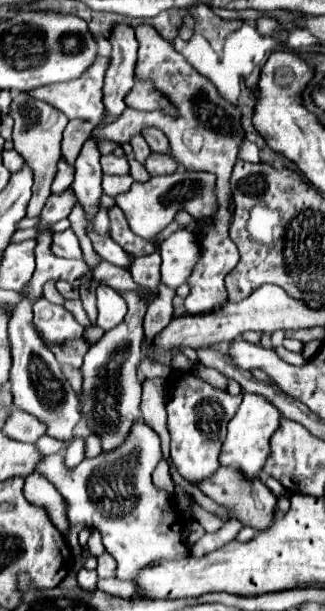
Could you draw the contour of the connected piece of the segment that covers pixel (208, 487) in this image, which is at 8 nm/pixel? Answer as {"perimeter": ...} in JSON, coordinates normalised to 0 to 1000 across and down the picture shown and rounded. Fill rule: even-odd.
{"perimeter":[[[680,764],[668,777],[637,784],[637,791],[618,791],[612,800],[631,810],[643,810],[655,820],[686,827],[729,853],[742,853],[754,863],[785,866],[791,872],[822,869],[840,856],[840,840],[852,836],[852,813],[803,784],[785,784],[785,781],[760,784],[760,777],[729,764]]]}

